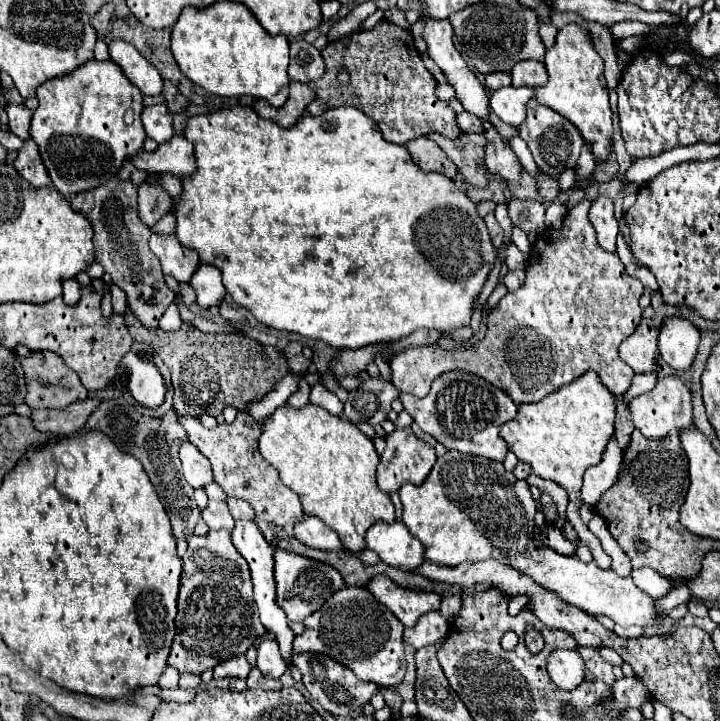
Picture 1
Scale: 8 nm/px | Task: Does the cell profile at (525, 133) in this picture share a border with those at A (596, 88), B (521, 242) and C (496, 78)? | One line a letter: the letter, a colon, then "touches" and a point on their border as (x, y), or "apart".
A: touches (562, 117)
B: apart
C: apart

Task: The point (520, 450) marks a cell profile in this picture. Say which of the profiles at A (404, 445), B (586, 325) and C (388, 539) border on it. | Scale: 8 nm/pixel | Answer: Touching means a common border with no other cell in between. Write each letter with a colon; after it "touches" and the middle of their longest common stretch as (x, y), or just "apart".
A: apart
B: touches (573, 381)
C: apart

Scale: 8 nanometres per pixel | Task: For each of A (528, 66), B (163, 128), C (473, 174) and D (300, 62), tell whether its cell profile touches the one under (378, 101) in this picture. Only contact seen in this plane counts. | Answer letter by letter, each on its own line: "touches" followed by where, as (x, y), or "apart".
A: apart
B: apart
C: touches (445, 135)
D: touches (324, 68)

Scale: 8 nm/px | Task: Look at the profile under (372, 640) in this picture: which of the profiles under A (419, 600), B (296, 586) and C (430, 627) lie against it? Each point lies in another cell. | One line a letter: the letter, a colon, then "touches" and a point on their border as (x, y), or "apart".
A: touches (385, 605)
B: touches (321, 605)
C: touches (402, 635)

